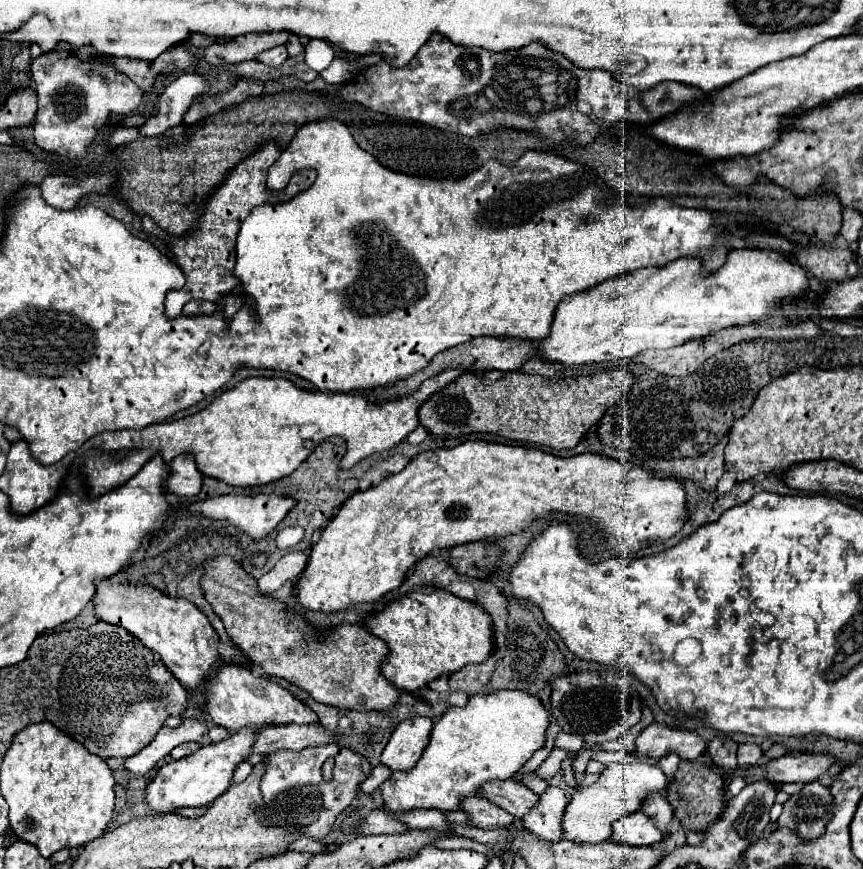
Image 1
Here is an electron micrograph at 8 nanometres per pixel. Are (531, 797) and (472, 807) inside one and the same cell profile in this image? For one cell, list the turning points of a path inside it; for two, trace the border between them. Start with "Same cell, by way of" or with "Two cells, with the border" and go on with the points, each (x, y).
Two cells, with the border (480, 795), (483, 798), (489, 800), (489, 802), (492, 802), (495, 806), (505, 809), (510, 814), (510, 817), (513, 818)

